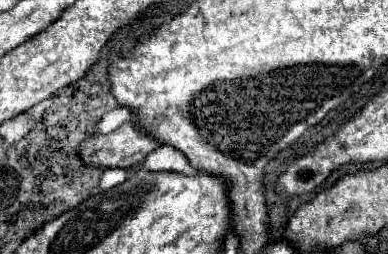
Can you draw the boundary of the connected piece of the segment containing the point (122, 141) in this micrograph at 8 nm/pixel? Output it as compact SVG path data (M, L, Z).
M127 121L109 135L85 139L77 153L83 163L91 167L133 167L157 147L161 147L161 143L141 135L133 123Z

